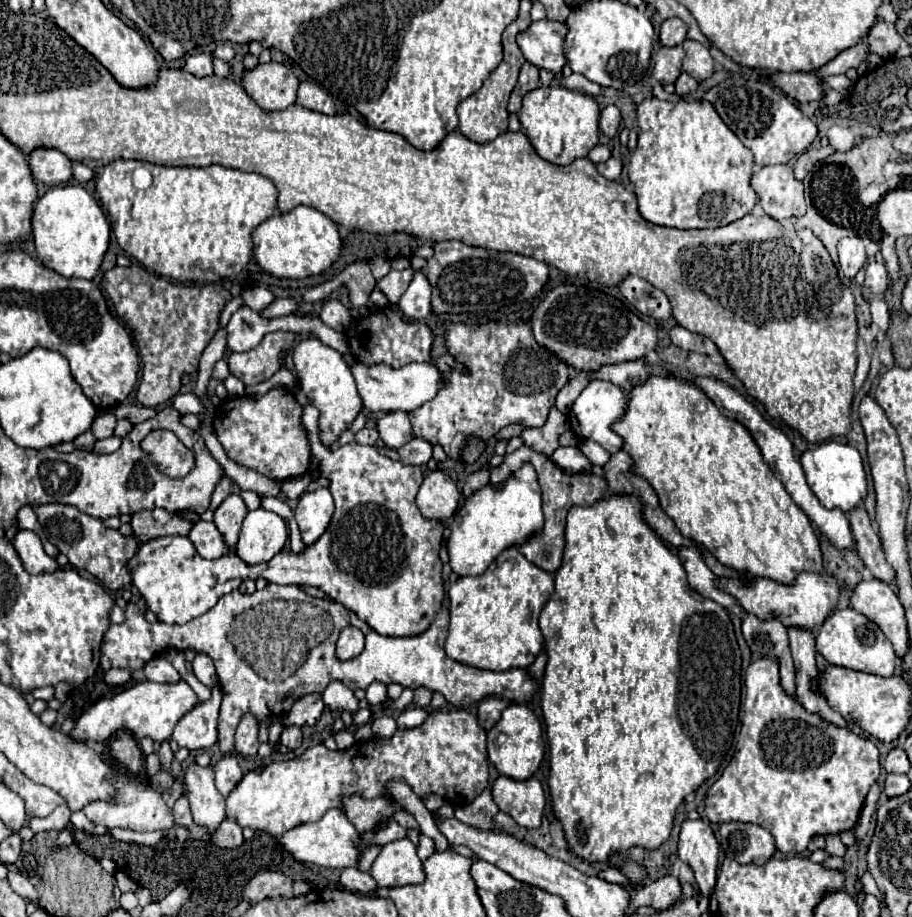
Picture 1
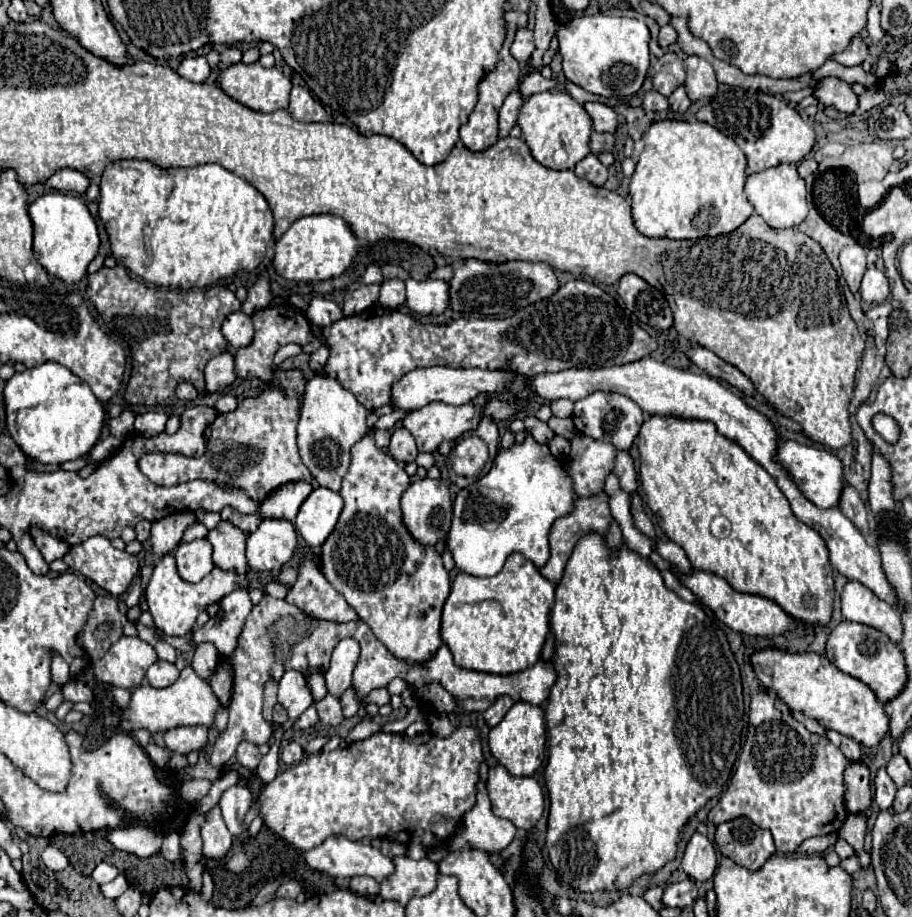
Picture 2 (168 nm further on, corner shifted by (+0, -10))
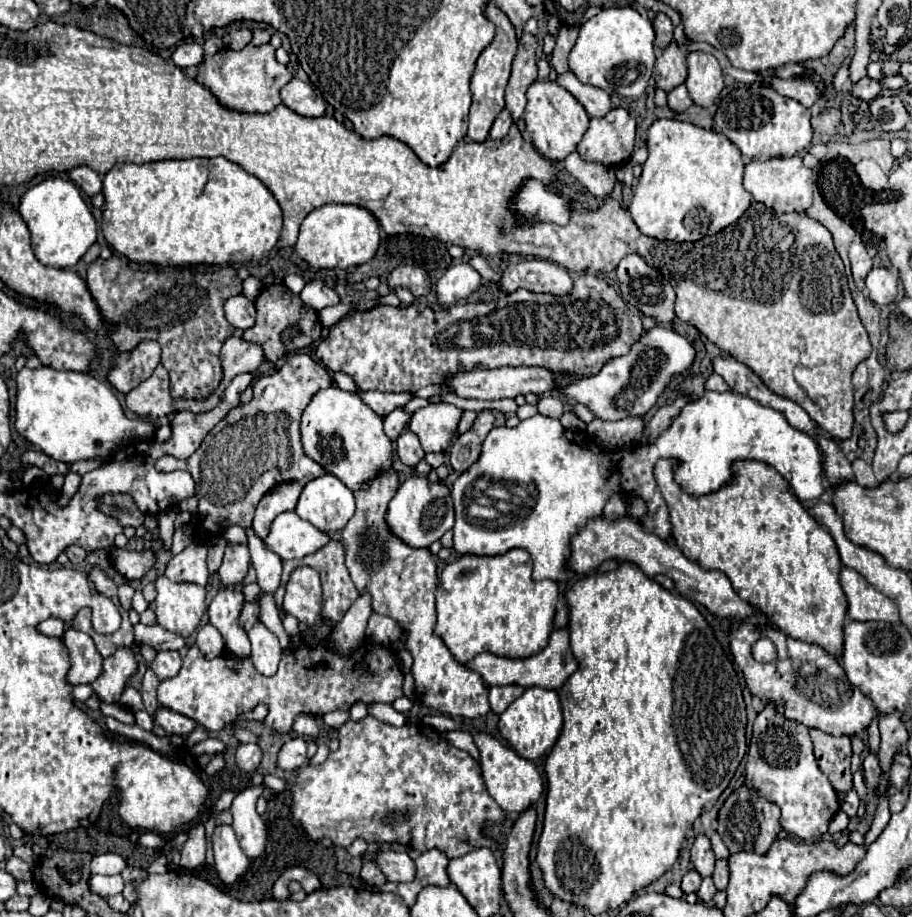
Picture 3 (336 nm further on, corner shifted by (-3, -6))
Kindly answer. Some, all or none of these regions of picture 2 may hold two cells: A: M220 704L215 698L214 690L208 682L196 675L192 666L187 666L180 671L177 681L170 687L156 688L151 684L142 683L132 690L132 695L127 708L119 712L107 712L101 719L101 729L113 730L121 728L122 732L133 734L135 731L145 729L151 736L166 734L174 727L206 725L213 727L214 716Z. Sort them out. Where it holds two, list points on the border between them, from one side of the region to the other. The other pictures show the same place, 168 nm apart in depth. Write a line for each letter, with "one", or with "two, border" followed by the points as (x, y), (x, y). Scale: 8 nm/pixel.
A: one

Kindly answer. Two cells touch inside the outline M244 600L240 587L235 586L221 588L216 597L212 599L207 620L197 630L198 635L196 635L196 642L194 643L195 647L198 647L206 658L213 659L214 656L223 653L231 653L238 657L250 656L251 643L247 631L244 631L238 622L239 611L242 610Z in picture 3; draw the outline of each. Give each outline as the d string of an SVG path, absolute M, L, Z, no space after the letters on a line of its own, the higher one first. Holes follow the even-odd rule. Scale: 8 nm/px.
M223 587L209 606L207 621L218 628L224 638L226 653L238 657L251 654L251 643L247 631L243 630L238 622L239 611L245 598L240 587Z
M204 621L197 630L197 634L194 645L206 658L213 659L214 656L226 653L224 638L211 622Z

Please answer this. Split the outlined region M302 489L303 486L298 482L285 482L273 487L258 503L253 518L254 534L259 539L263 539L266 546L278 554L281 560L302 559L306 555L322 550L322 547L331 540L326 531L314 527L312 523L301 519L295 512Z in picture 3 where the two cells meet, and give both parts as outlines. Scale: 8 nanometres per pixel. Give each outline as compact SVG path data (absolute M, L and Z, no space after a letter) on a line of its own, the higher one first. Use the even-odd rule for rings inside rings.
M285 482L273 487L262 497L257 505L252 526L259 539L266 540L270 525L276 516L295 510L302 489L303 486L298 482Z
M286 511L274 518L264 543L280 556L281 560L302 559L322 550L330 541L326 531L314 527L293 511Z

